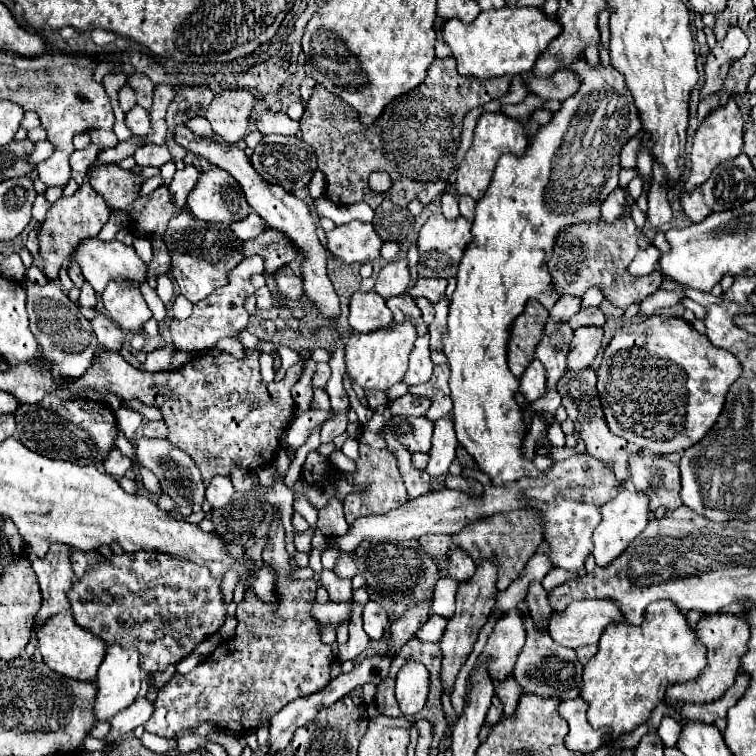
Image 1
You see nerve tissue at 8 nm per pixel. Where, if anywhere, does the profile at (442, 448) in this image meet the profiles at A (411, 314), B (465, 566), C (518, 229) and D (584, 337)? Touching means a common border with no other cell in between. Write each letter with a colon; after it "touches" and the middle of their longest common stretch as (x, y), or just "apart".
A: apart
B: apart
C: touches (454, 428)
D: apart

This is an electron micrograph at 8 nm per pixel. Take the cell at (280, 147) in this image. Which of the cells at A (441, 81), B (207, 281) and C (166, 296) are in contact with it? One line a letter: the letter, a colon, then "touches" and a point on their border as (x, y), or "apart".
A: touches (309, 144)
B: apart
C: apart

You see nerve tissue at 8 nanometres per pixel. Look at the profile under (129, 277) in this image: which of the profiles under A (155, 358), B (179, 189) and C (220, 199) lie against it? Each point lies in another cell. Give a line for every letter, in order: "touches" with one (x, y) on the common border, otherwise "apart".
A: apart
B: apart
C: apart

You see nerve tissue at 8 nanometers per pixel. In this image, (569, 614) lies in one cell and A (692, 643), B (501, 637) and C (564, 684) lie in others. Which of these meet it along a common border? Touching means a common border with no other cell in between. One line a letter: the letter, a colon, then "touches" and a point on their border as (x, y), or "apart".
A: touches (607, 626)
B: apart
C: touches (557, 643)

